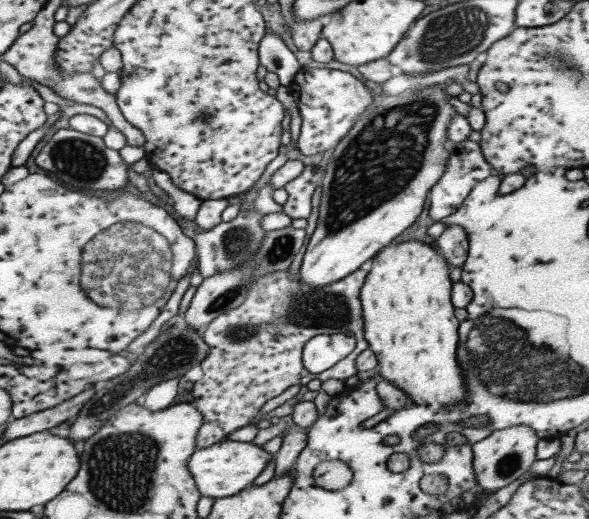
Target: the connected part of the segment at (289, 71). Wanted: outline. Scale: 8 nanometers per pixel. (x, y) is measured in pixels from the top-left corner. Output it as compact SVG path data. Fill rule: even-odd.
M267 32L258 42L258 65L263 66L266 72L277 75L279 84L287 87L301 67L295 56L275 33Z

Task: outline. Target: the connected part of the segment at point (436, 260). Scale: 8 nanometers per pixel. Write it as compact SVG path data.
M419 240L385 246L371 260L369 272L359 289L362 333L368 348L377 359L378 374L423 406L455 407L463 398L463 380L455 364L459 322L453 315L454 306L449 302L450 269L439 251Z

